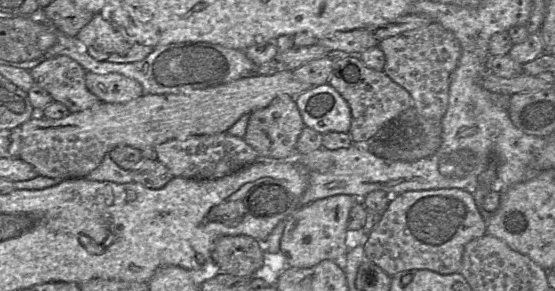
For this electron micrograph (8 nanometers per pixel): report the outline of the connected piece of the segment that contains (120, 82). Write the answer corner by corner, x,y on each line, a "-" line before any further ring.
86,72
85,83
88,90
101,103
127,103
141,97
143,88
139,82
117,73
99,75

